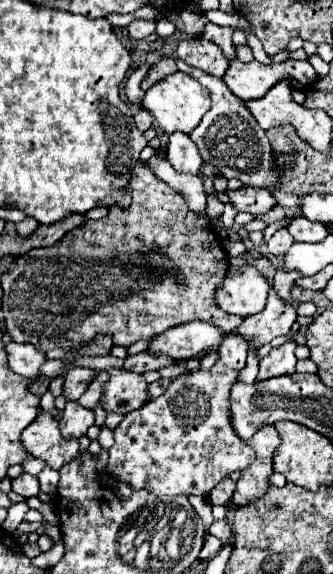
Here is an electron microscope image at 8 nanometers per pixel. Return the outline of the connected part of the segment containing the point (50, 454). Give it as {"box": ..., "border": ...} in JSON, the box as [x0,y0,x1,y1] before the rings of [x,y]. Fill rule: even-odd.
{"box":[21,409,79,469],"border":[[[39,409],[37,419],[23,431],[21,443],[33,457],[43,459],[53,469],[61,469],[79,455],[79,441],[63,441],[59,419],[45,409]]]}

